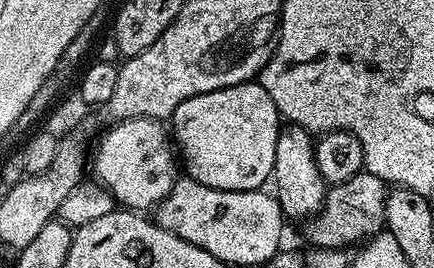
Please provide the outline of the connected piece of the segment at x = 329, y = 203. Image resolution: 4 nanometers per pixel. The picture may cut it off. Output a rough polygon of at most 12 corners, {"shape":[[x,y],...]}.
{"shape":[[387,182],[331,184],[305,222],[311,246],[349,250],[383,228]]}

